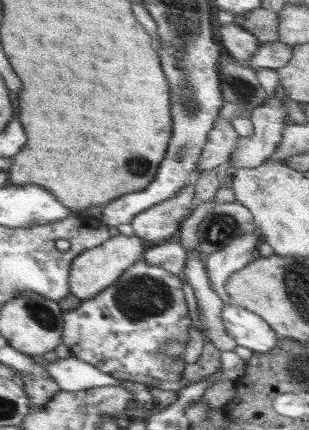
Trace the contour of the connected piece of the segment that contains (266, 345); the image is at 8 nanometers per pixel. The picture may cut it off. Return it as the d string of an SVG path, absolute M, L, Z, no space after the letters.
M225 302L222 320L227 333L253 352L268 352L275 347L279 335L260 316L244 307Z

